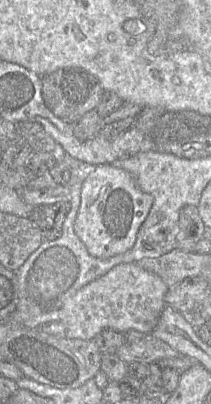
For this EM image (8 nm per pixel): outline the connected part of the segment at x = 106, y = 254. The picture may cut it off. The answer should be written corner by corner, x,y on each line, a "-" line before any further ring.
112,164
97,165
82,184
74,231
94,257
104,259
125,253
133,248
153,201
153,196
143,192
129,172

